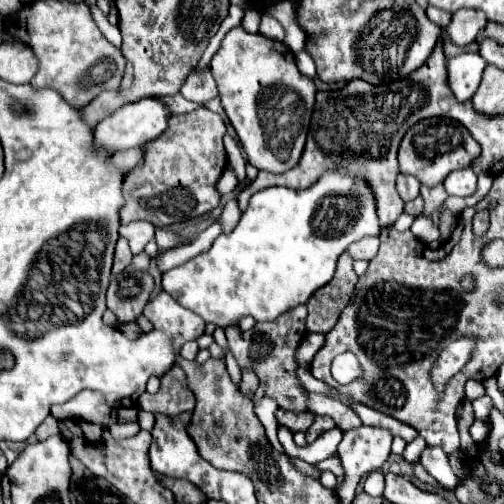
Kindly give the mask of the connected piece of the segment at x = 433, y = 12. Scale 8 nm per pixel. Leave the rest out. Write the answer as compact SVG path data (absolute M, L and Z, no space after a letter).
M428 6L428 10L426 10L426 16L434 22L434 24L438 24L438 26L446 26L448 24L448 20L450 20L450 12L442 12L442 10L438 10L438 8L432 8L432 6Z

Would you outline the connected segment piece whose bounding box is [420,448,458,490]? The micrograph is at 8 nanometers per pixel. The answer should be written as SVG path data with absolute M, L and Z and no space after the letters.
M426 448L420 456L420 464L432 474L444 488L452 490L458 486L458 478L454 472L448 472L448 458L440 448Z

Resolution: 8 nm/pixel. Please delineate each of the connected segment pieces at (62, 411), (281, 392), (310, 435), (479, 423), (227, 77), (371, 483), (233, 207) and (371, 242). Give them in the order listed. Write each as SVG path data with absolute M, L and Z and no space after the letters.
M92 390L80 392L72 400L68 400L66 404L52 406L52 414L58 420L80 418L80 420L88 420L88 422L96 422L96 424L104 424L104 426L110 426L116 422L116 412L110 410L104 404L104 398Z
M298 306L288 310L280 320L256 324L248 332L240 332L238 326L232 326L226 330L228 338L228 350L234 354L236 362L244 370L256 372L260 378L260 384L264 384L266 396L276 400L276 404L286 412L308 412L308 392L302 386L298 378L298 362L296 352L300 348L300 342L304 338L304 324L306 324L306 306Z
M314 414L314 424L308 428L308 432L306 432L306 440L308 440L308 444L312 444L320 434L324 434L326 430L330 430L330 428L334 428L336 424L334 424L334 420L332 418L328 418L328 416L322 416L322 414Z
M488 416L488 420L476 420L476 422L472 424L472 428L470 428L470 434L472 434L472 438L474 438L478 444L482 444L482 442L488 438L490 428L492 428L492 422L490 422L490 416Z
M236 26L224 36L218 52L210 60L210 68L222 106L236 128L248 162L258 170L274 174L296 166L314 110L316 84L312 78L300 74L292 50L284 42L268 40L262 34L250 34L242 26Z
M374 470L368 474L366 482L364 482L364 490L370 494L370 496L382 496L384 492L384 474Z
M228 200L228 202L224 204L222 216L220 216L220 220L222 220L222 224L224 224L224 232L230 232L230 230L236 226L236 222L240 220L240 214L242 214L242 210L238 208L238 202L236 202L236 200Z
M366 236L364 240L358 240L356 244L348 246L348 254L354 258L354 260L372 260L378 252L378 236Z

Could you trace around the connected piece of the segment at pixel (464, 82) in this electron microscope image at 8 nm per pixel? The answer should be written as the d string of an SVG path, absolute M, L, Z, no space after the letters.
M458 54L448 60L448 86L456 100L466 102L476 92L486 62L480 54Z

